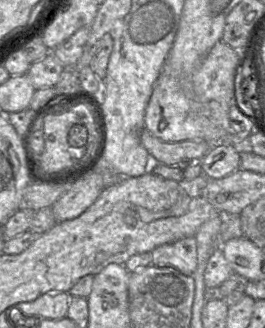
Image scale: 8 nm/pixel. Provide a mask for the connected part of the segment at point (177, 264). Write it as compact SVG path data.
M186 237L173 243L163 244L151 252L152 265L172 267L191 276L197 267L197 244L195 237Z

